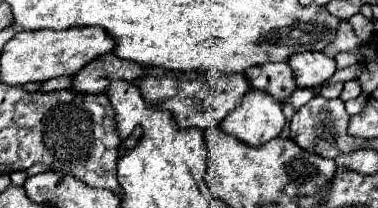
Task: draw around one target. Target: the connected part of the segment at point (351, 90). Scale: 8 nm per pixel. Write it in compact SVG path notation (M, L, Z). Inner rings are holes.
M350 80L350 82L344 84L344 90L342 90L340 98L346 102L346 100L352 100L352 98L358 98L360 92L362 92L362 90L360 90L360 84L358 84L356 80Z

